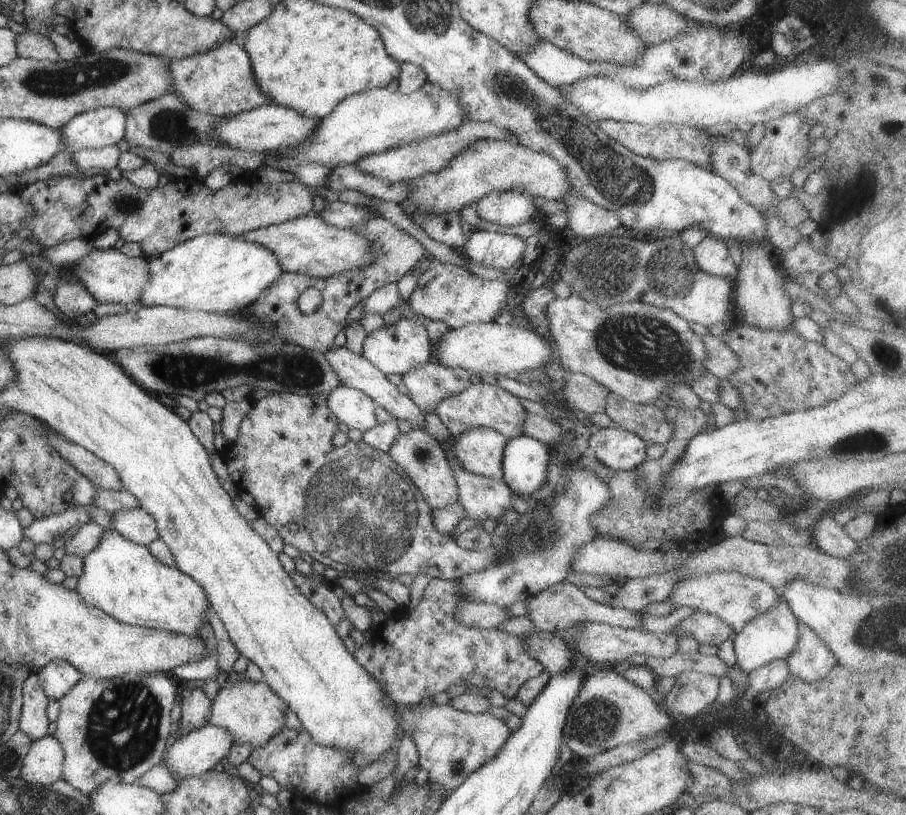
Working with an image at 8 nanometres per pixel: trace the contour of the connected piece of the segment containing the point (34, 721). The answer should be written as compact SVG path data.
M30 672L23 684L23 708L19 717L19 729L33 741L48 735L48 696L44 692L39 675Z

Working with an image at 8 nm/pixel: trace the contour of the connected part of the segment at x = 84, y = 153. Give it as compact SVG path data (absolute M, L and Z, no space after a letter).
M116 144L84 149L73 153L77 168L88 173L106 173L117 166L121 152Z

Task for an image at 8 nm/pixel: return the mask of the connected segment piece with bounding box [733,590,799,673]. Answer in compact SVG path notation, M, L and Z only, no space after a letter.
M780 590L779 601L776 606L770 607L765 613L751 618L740 632L737 632L733 643L736 653L736 666L749 673L755 668L768 664L776 659L786 660L796 646L799 637L799 620L794 616L787 600Z

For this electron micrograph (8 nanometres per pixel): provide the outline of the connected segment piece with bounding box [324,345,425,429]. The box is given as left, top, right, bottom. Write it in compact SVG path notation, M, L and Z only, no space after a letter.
M346 345L343 347L332 346L324 353L325 359L336 371L341 384L353 389L358 389L367 394L378 407L385 408L396 420L407 420L414 428L424 429L424 414L414 401L400 393L396 386L386 379L386 375L374 366L364 355L354 354Z

